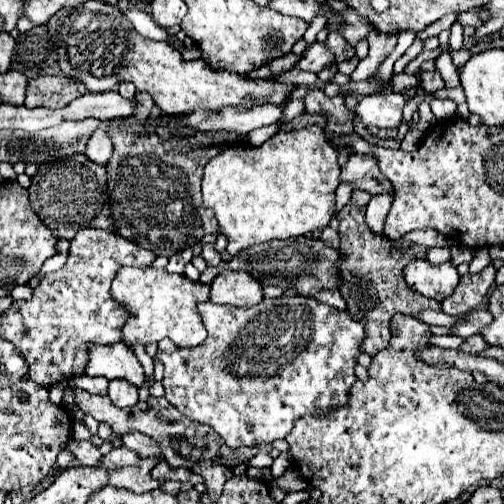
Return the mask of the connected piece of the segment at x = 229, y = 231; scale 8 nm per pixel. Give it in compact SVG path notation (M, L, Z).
M315 124L307 128L281 130L259 148L225 148L219 156L211 158L205 166L205 176L201 184L203 204L215 210L215 218L219 220L221 232L229 238L227 252L235 256L237 252L253 244L269 242L275 238L287 240L305 236L307 232L323 230L335 216L335 190L341 182L341 166L337 164L337 156L339 154L327 142L323 128Z

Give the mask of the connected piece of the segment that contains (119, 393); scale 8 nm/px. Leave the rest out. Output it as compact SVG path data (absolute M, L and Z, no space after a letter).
M111 380L109 398L117 408L131 408L137 402L137 388L127 380Z

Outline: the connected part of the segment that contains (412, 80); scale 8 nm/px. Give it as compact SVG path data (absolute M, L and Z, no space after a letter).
M401 72L401 74L395 74L395 76L393 76L391 86L393 86L395 92L403 92L403 90L408 90L413 86L417 86L418 82L419 80L416 75Z

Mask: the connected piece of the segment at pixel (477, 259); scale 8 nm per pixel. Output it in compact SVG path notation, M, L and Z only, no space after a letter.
M489 250L487 252L477 252L475 256L473 256L473 260L471 260L471 264L469 264L469 272L479 272L479 270L483 270L487 264L489 264Z

